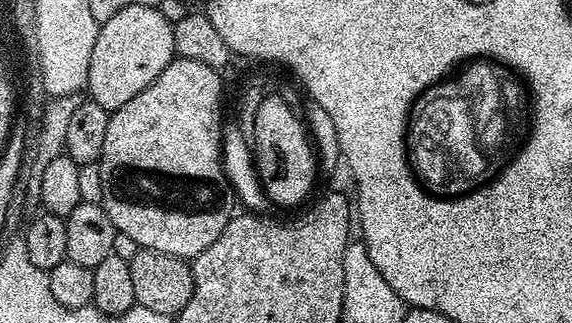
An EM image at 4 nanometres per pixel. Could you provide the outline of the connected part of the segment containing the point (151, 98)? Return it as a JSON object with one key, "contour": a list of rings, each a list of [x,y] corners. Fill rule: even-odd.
{"contour":[[[173,58],[172,63],[166,65],[166,69],[162,69],[162,73],[152,84],[146,89],[142,89],[142,93],[138,93],[138,97],[126,101],[126,105],[122,105],[122,109],[109,114],[106,125],[106,141],[102,144],[102,153],[98,164],[102,173],[102,193],[104,194],[102,206],[116,230],[127,233],[141,249],[154,249],[158,253],[170,253],[191,261],[196,258],[198,253],[202,253],[202,249],[206,249],[206,245],[214,242],[214,237],[218,237],[222,233],[222,229],[226,229],[228,220],[234,214],[234,208],[232,208],[234,194],[223,169],[223,153],[221,151],[220,75],[221,72],[217,68],[202,65],[202,61]]]}

